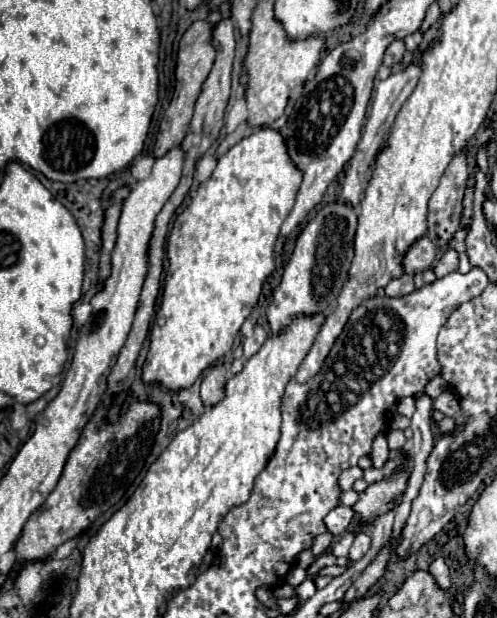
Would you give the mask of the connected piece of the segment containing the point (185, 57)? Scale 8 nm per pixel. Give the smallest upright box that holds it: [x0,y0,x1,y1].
[154,21,216,157]

